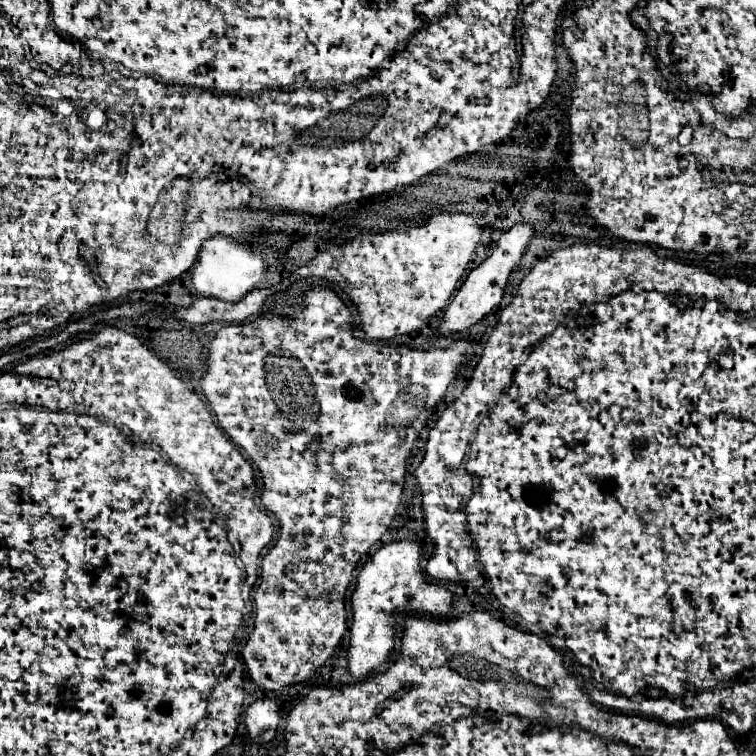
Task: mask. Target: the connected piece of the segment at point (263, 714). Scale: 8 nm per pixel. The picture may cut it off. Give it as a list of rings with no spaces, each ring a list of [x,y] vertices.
[[[261,697],[261,699],[253,701],[247,707],[245,725],[247,725],[251,739],[271,741],[275,737],[277,725],[279,725],[279,707],[277,707],[275,699]]]

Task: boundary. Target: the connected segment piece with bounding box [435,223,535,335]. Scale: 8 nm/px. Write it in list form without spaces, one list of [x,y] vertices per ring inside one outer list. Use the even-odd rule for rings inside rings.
[[[515,223],[509,231],[505,231],[499,237],[497,247],[493,249],[493,253],[479,267],[475,267],[467,275],[467,279],[459,287],[457,295],[453,297],[453,301],[449,303],[449,307],[445,309],[443,321],[435,327],[435,335],[447,335],[447,333],[467,331],[473,323],[477,323],[479,319],[483,319],[495,305],[499,305],[499,301],[503,299],[503,293],[505,293],[507,279],[509,279],[511,271],[515,269],[515,265],[521,261],[525,249],[529,247],[529,243],[531,243],[533,237],[535,237],[535,229],[533,229],[531,223]]]

